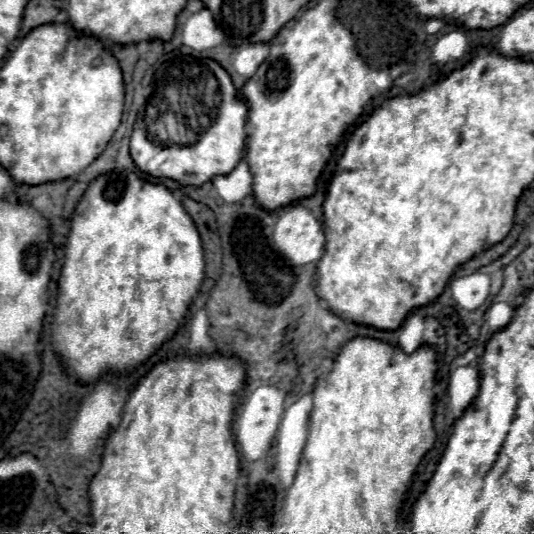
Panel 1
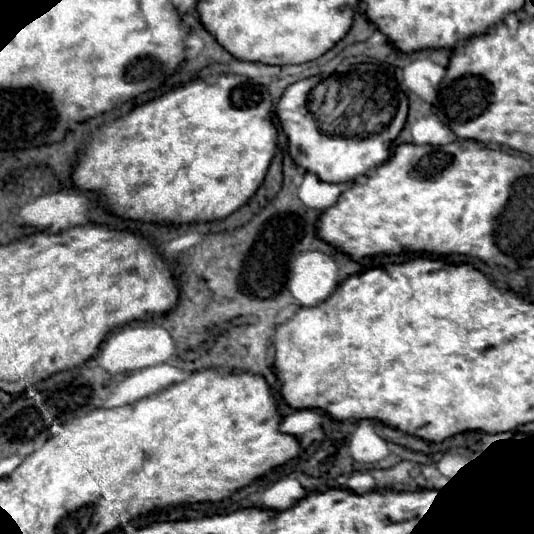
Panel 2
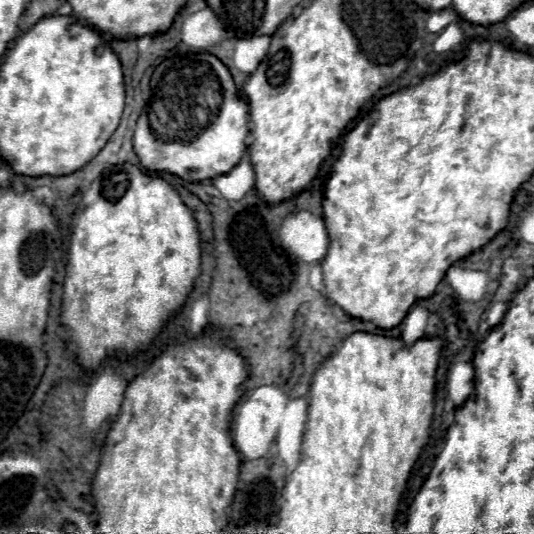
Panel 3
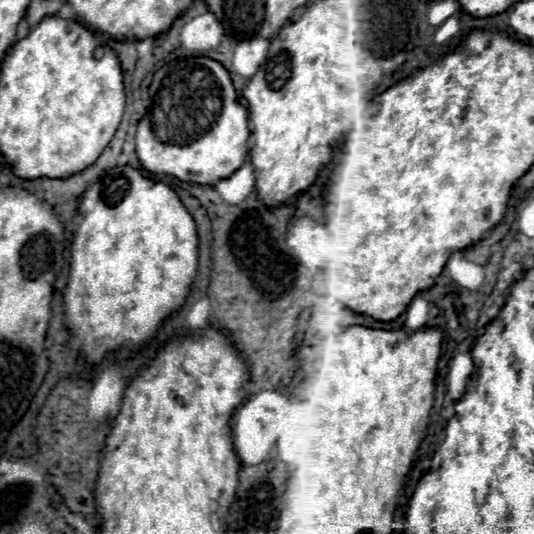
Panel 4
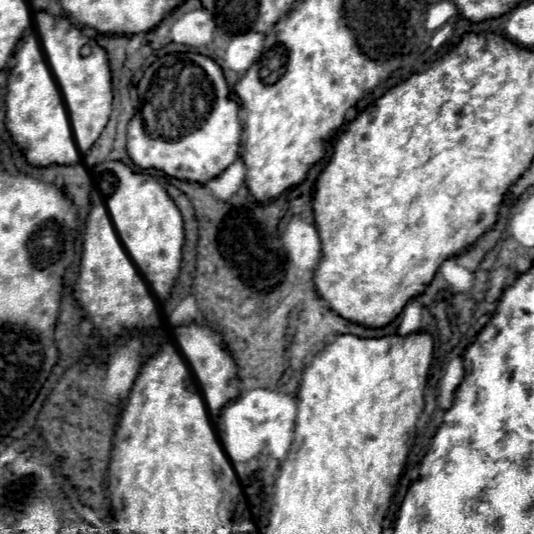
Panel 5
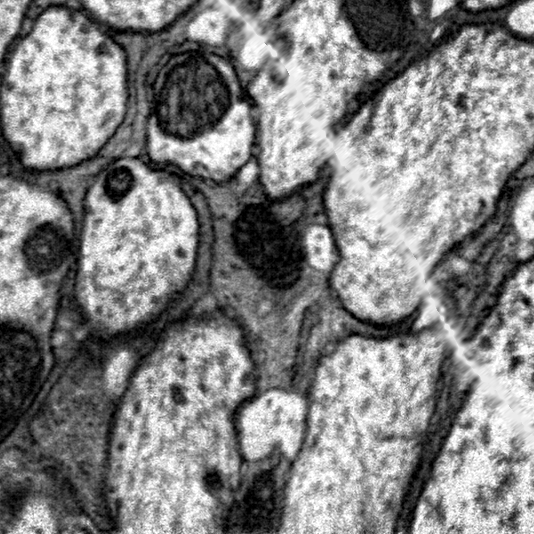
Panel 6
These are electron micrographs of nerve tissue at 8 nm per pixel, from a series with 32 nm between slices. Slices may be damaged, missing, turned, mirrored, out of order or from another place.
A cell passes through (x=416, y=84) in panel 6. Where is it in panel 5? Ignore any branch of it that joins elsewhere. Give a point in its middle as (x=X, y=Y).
(x=420, y=176)

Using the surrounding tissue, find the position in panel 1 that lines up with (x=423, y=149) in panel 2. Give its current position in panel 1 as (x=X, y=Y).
(x=260, y=72)

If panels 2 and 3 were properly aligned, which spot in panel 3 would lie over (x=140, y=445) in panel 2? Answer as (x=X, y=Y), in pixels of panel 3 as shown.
(x=340, y=473)

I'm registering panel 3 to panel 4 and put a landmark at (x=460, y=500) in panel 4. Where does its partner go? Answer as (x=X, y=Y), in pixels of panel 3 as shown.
(x=460, y=506)

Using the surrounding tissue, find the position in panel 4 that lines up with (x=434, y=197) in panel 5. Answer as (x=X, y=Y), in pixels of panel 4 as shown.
(x=440, y=188)

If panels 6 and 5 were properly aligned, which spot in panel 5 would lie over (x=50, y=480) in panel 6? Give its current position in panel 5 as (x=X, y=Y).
(x=54, y=472)

